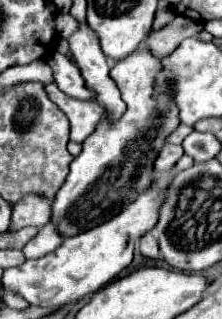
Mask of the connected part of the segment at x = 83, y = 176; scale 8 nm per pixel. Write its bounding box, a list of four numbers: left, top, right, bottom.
[51,51,179,237]

